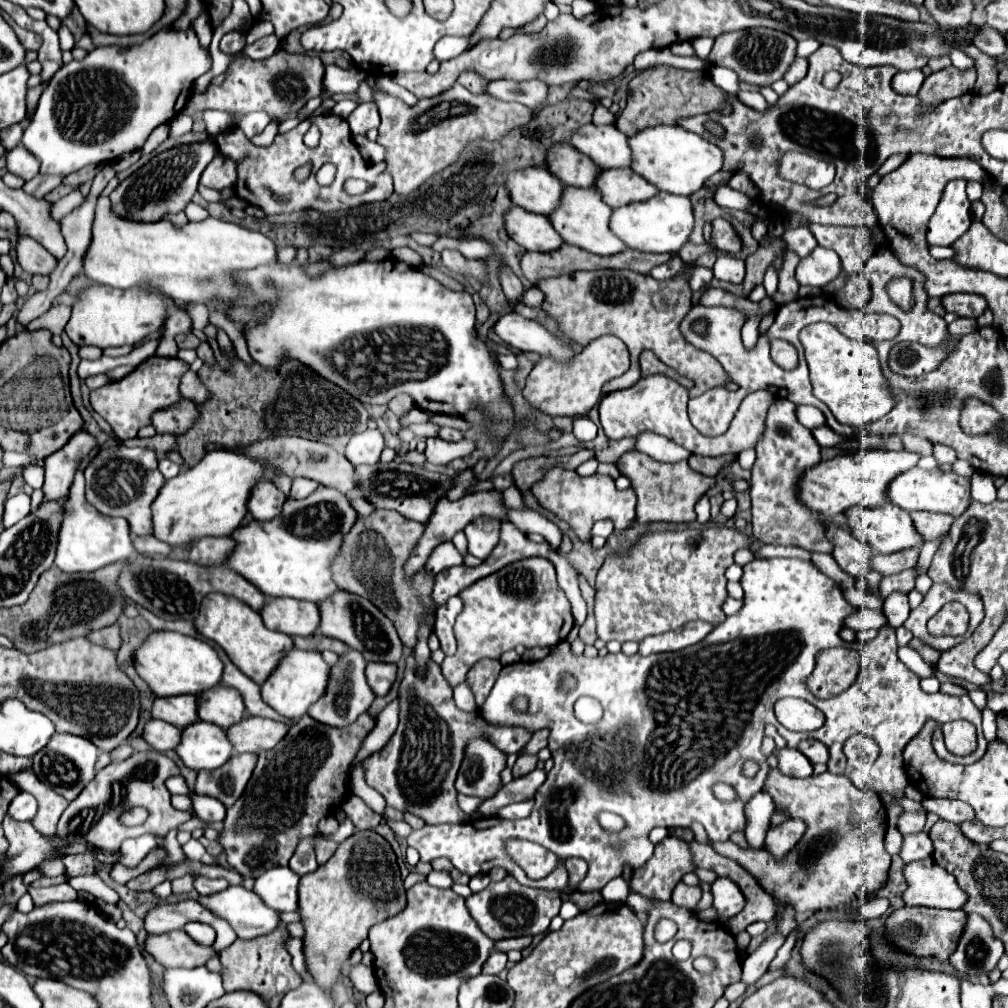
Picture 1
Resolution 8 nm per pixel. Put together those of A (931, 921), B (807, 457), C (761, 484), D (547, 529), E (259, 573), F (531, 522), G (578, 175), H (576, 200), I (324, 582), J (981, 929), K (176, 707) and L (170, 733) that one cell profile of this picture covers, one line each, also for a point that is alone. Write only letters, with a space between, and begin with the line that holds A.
A
B C
D F
E I
G
H
J
K
L

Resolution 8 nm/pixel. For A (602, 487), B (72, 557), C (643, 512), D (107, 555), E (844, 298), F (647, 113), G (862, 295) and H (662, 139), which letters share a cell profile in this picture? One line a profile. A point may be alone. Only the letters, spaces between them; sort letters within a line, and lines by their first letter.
A
B D
C
E G
F
H

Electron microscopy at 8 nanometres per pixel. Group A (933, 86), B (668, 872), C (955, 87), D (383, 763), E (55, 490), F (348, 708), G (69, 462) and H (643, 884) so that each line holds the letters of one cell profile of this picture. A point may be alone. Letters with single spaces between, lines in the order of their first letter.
A C
B H
D
E G
F

